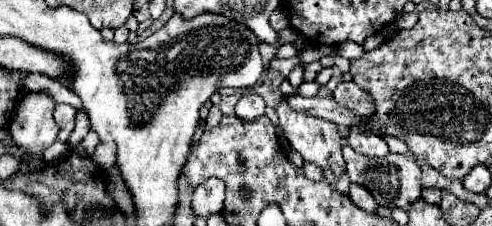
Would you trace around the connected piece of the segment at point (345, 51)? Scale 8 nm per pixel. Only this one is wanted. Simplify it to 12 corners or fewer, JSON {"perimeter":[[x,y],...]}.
{"perimeter":[[354,42],[340,44],[336,52],[348,60],[364,56],[364,48]]}

